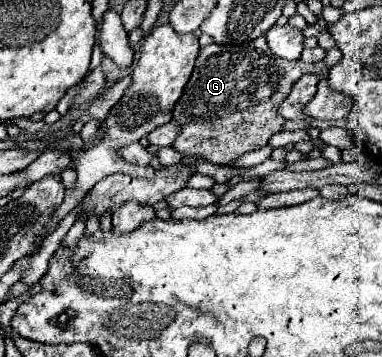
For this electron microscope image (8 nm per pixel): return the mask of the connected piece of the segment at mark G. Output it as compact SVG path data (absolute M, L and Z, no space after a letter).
M264 37L246 45L212 43L200 47L192 77L174 107L172 121L180 125L180 133L172 149L182 155L200 155L214 165L228 165L248 151L266 147L268 139L282 131L284 117L278 113L278 105L294 83L308 73L326 79L328 67L324 61L304 63L276 57Z

